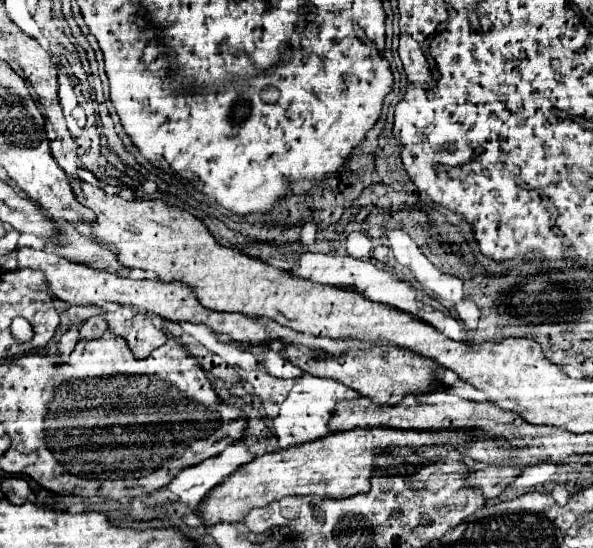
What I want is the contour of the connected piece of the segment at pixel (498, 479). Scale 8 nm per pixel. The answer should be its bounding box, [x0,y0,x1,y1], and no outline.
[467,467,517,499]

